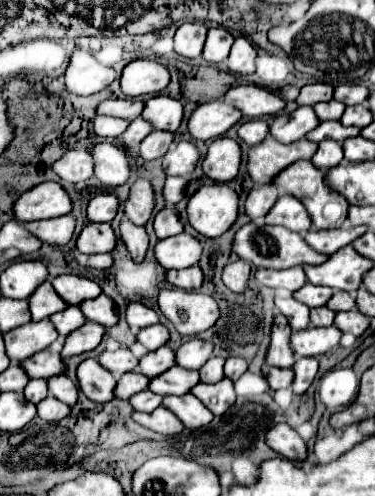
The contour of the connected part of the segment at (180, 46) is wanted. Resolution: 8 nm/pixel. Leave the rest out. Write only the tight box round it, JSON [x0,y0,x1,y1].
[175,21,207,59]

